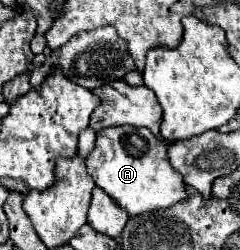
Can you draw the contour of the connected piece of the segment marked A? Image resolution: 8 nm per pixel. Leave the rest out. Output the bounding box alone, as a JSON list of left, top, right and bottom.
[86,125,186,217]

